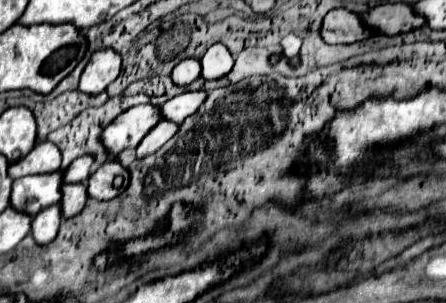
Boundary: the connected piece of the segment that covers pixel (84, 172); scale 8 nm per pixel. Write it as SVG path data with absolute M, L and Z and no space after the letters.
M80 156L76 158L66 170L64 170L64 184L68 182L82 182L90 176L90 166L94 158L92 156Z

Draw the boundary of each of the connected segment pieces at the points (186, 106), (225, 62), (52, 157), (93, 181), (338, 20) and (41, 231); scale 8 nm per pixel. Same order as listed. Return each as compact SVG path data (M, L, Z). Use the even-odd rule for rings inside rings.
M186 90L186 92L178 94L176 98L164 102L160 106L160 114L164 120L182 124L188 116L192 116L198 110L198 106L204 102L204 98L206 98L206 92L202 92L202 90L196 90L196 92Z
M224 44L210 46L200 62L202 62L202 78L206 80L226 76L234 66L234 58Z
M38 142L30 154L8 166L10 178L22 178L28 174L46 174L60 170L60 150L52 142Z
M106 160L92 176L88 184L88 196L94 200L112 200L118 196L118 190L114 188L116 176L122 176L122 180L128 180L128 170L118 160Z
M344 8L330 10L322 22L320 36L326 44L352 44L376 34L368 28L358 14L348 12Z
M54 204L50 208L44 208L40 214L36 214L32 218L32 230L30 234L34 236L34 240L38 244L48 244L56 238L58 234L58 226L62 222L62 216L60 216L60 204Z

